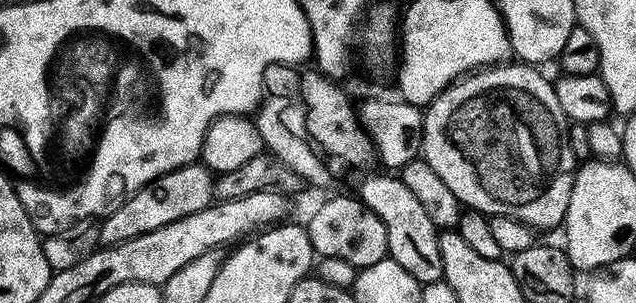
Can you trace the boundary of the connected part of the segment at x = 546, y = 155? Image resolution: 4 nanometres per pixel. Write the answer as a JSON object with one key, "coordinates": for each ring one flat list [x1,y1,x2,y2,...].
{"coordinates":[[511,60,506,64,480,68,470,74,463,75,458,82,446,86,431,101,431,105,426,107,423,114,421,157,423,161,429,164,429,168,433,168,433,172,437,172,437,176,441,176,442,182,452,190,453,196,457,196,457,200,468,211,479,211,486,216,503,215,515,218,540,232,540,230,551,230,554,226,562,227,564,225,567,209,569,208,569,196,573,192,577,160,573,156,573,148,569,148,569,132,567,131,569,119,565,112,562,111,560,101,557,100,557,92,552,79,547,79,539,70,542,69,531,64,524,64,518,60]]}

